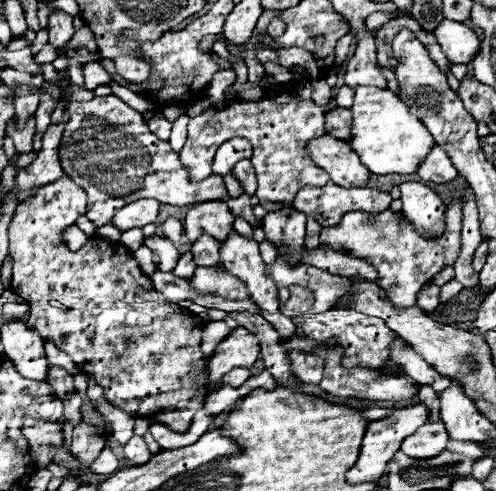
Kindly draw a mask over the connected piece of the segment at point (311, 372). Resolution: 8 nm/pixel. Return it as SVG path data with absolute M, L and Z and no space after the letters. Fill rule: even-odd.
M291 351L289 359L291 359L291 369L293 369L295 377L299 377L305 383L313 383L313 385L321 383L325 361L319 355L303 353L303 351Z

